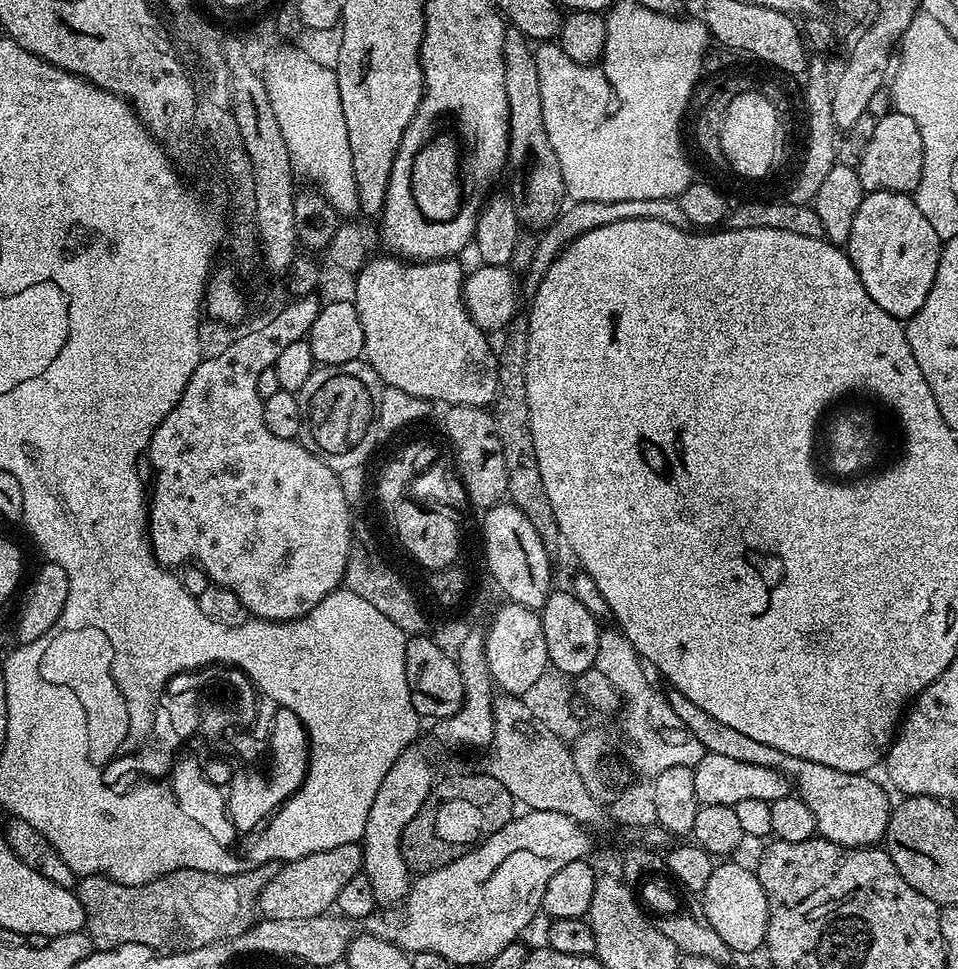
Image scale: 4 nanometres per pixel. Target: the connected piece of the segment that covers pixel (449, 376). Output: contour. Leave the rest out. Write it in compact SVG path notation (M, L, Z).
M391 254L374 255L360 272L355 273L358 318L364 335L363 355L371 368L389 388L397 388L419 400L451 406L465 404L488 408L496 399L498 363L489 333L483 332L470 318L464 305L463 268L456 258L409 262Z

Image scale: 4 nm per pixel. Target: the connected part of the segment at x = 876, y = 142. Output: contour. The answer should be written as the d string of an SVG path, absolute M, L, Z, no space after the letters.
M895 110L887 112L877 119L874 134L859 149L860 161L855 161L854 167L858 178L862 182L865 193L869 192L906 192L915 193L918 182L922 178L922 134L918 134L918 126L914 118Z

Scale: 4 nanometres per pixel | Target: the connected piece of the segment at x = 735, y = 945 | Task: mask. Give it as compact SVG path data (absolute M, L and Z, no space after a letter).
M732 862L717 863L710 874L710 882L706 882L706 890L702 894L706 918L733 953L763 949L768 938L768 903L762 882L758 882L749 865L747 868L744 864L728 863Z

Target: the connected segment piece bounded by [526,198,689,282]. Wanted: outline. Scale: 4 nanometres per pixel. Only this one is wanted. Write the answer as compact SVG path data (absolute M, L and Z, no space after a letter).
M638 198L637 200L623 200L622 202L572 200L571 203L560 209L560 215L557 216L556 221L549 228L543 229L539 233L538 243L534 250L534 262L530 262L530 270L526 273L527 279L532 279L532 282L539 282L546 274L546 270L550 270L550 266L556 261L561 250L582 234L586 234L590 230L598 230L598 226L610 226L610 222L626 222L627 220L657 220L658 222L666 222L666 226L674 226L675 228L689 227L686 213L682 211L679 199L676 198Z

